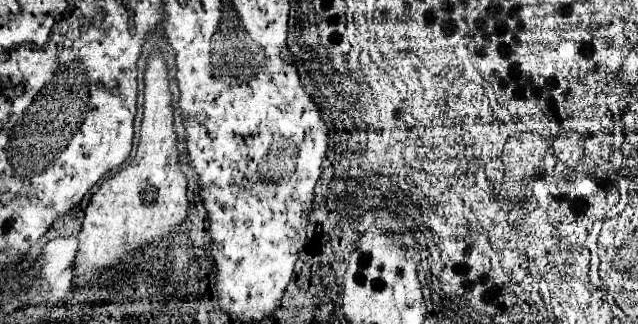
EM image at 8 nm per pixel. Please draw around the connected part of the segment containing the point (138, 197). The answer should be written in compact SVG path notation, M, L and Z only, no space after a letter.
M152 50L144 72L144 118L140 144L134 160L112 178L104 180L98 192L90 198L84 226L78 234L80 248L74 260L76 286L84 286L96 270L118 264L124 254L158 242L164 234L174 232L178 224L184 222L186 208L186 176L178 158L178 134L174 130L168 64L162 50Z

